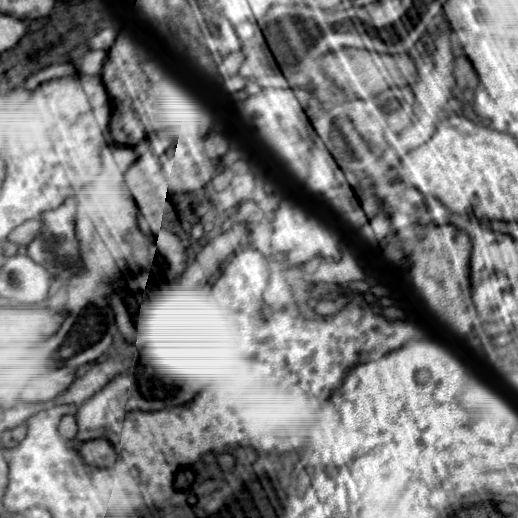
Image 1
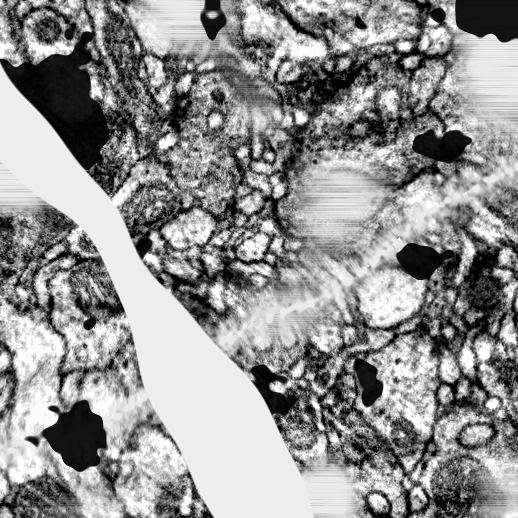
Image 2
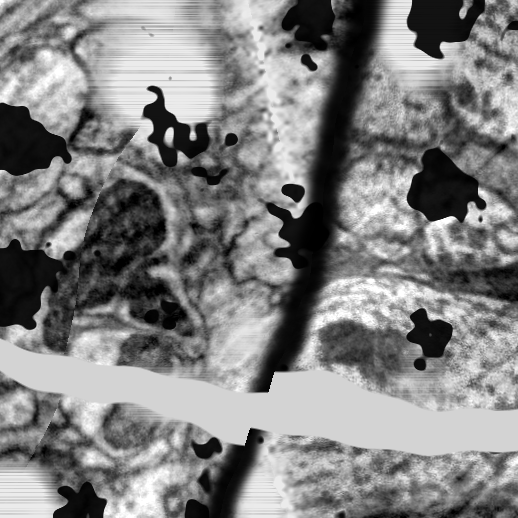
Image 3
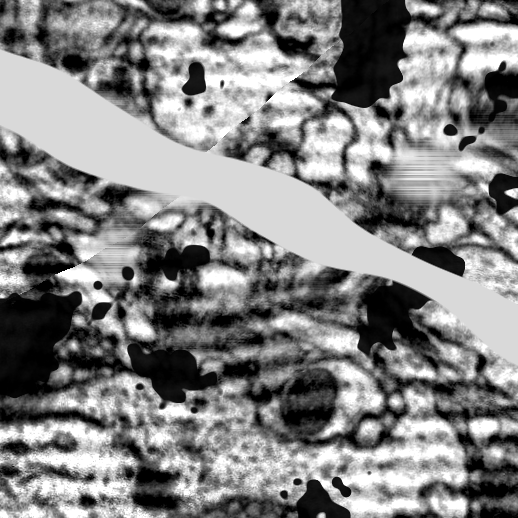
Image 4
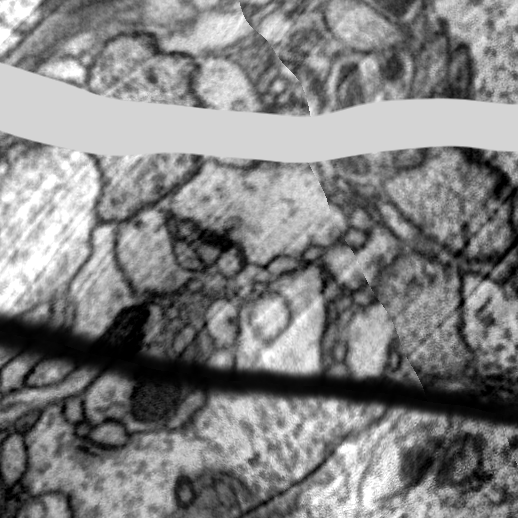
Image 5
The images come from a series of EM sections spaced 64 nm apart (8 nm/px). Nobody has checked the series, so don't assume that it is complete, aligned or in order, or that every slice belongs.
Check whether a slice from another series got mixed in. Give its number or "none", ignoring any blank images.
2

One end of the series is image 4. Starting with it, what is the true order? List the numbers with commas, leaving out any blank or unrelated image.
4, 1, 5, 3

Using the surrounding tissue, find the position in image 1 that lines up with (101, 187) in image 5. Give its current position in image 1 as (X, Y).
(116, 113)

